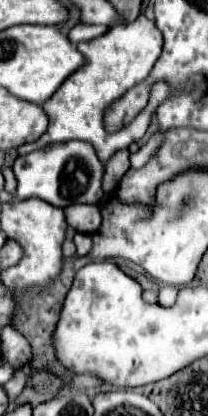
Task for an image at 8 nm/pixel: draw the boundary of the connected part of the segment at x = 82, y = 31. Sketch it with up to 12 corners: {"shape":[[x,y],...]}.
{"shape":[[77,24],[69,32],[73,44],[99,38],[107,26]]}

